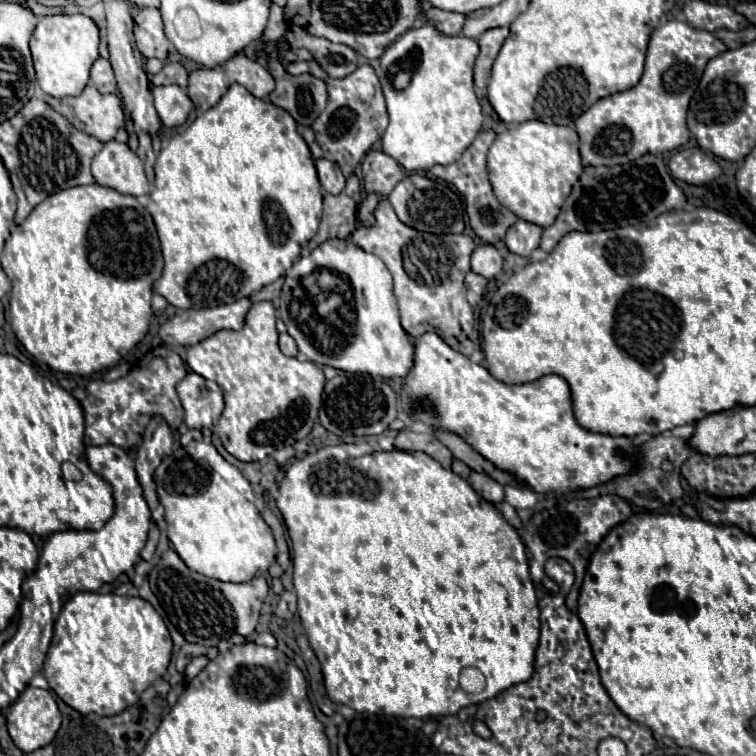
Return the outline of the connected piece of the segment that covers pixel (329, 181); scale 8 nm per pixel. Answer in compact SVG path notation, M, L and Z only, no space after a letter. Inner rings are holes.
M319 158L319 160L315 160L315 168L317 168L319 182L321 182L325 192L339 194L345 188L345 176L343 176L341 168L335 162Z

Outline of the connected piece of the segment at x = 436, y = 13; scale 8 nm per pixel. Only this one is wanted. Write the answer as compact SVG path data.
M431 8L427 12L429 22L433 22L443 34L459 34L465 24L465 14L459 12L443 12L439 8Z

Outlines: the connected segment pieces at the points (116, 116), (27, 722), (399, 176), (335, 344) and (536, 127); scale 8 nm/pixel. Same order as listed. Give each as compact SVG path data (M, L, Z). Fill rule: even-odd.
M89 84L81 96L65 96L65 98L47 98L47 104L61 112L77 130L83 130L95 136L101 142L109 142L115 138L117 130L125 124L125 110L117 94L101 94L93 84Z
M25 688L17 702L13 702L7 710L7 728L9 736L13 738L15 746L23 752L35 752L47 744L53 742L57 730L61 726L61 712L57 708L57 702L49 690L43 688Z
M369 150L361 164L363 170L363 184L369 192L379 192L387 196L399 180L403 180L407 174L405 170L387 154L379 150Z
M329 239L299 264L295 264L291 276L295 272L295 278L301 278L315 270L321 276L325 274L325 278L339 280L343 304L327 318L315 316L311 320L307 320L299 308L295 310L287 304L281 306L281 320L285 322L291 338L297 342L299 352L315 364L333 366L345 372L361 372L381 378L405 378L413 368L415 348L407 332L401 328L393 280L383 260L379 260L375 254L363 252L363 248L355 246L351 240Z
M527 120L497 134L487 154L487 170L497 200L519 218L551 226L569 196L573 184L583 172L579 154L579 136L575 128Z

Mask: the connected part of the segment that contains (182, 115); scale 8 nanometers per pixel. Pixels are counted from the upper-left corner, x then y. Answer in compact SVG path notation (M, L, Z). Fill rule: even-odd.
M157 86L151 90L155 98L155 108L161 122L169 128L185 124L193 102L181 86Z

